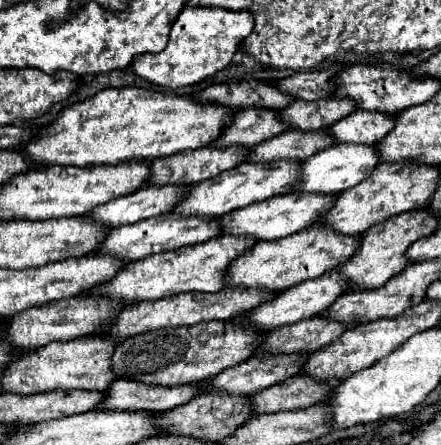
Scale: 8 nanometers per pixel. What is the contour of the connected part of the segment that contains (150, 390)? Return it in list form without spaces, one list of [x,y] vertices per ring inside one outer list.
[[[119,378],[109,386],[111,400],[103,404],[109,410],[149,410],[149,412],[165,412],[175,406],[187,404],[191,398],[199,394],[201,382],[197,384],[181,384],[181,386],[157,386],[157,384],[141,384],[135,380]]]

